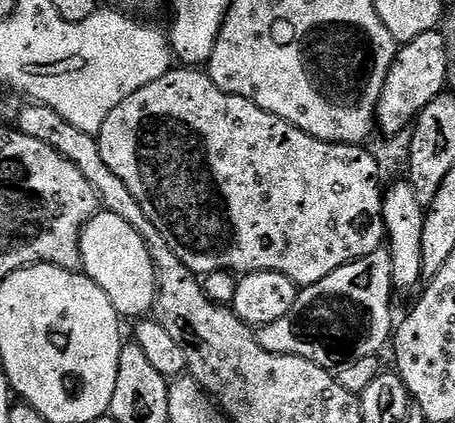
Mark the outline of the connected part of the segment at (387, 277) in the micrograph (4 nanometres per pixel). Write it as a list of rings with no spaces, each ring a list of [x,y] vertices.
[[[383,246],[364,258],[340,266],[340,270],[328,274],[328,278],[305,285],[298,293],[294,310],[284,318],[279,318],[277,322],[257,329],[256,335],[260,346],[264,346],[264,350],[272,350],[272,354],[308,358],[308,362],[316,362],[316,366],[331,370],[352,366],[352,362],[360,362],[360,358],[378,356],[381,348],[391,343],[392,329],[396,324],[396,319],[394,320],[393,314],[390,313],[390,299],[394,295],[396,289],[390,249]]]

